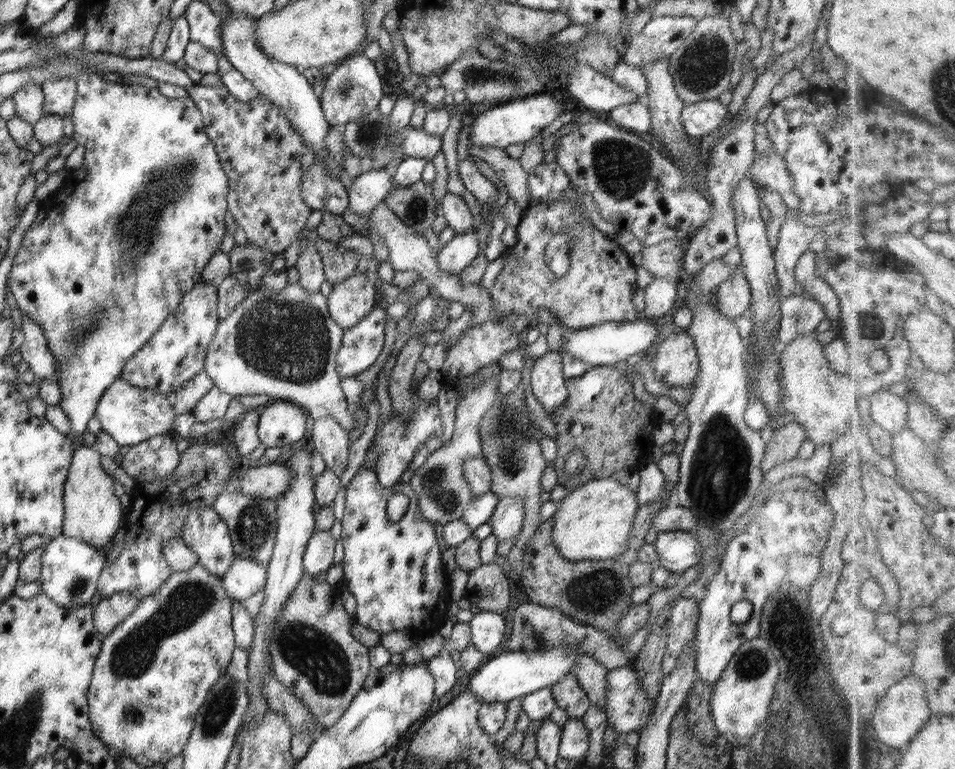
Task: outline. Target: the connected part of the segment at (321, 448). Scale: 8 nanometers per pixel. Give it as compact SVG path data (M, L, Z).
M333 418L318 419L312 426L312 442L313 450L320 454L326 467L330 468L338 478L342 478L349 460L348 432Z

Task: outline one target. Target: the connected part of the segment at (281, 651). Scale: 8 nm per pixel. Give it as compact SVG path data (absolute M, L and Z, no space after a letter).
M305 574L288 599L288 603L284 605L280 616L275 620L270 637L269 651L273 675L310 709L324 729L336 724L373 671L369 661L369 648L350 634L350 625L356 620L344 609L341 591L341 585L330 587L326 582L318 583L314 581L312 575Z

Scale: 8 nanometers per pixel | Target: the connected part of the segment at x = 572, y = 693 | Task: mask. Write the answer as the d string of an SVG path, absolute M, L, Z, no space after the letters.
M571 673L551 686L551 691L557 707L566 711L572 718L580 719L590 708L588 695L577 678Z

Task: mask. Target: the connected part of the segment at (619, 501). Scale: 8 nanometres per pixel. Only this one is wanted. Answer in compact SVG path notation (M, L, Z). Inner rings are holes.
M611 476L584 483L561 503L552 518L552 538L563 557L571 561L608 560L626 552L634 517L640 506L634 490Z

